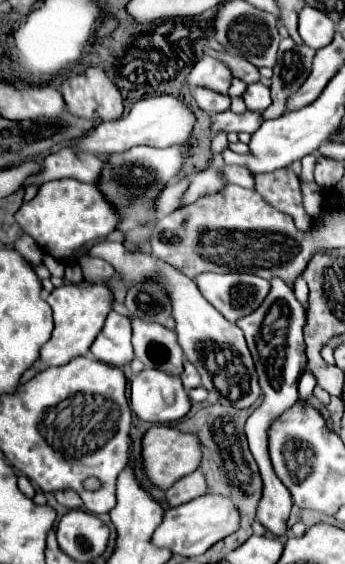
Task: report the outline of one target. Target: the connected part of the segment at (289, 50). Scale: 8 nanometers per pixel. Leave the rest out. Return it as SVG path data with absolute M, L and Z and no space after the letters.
M284 38L280 42L280 48L278 48L278 62L274 66L274 76L272 76L272 104L262 112L264 118L278 118L286 112L286 98L288 94L296 92L304 80L308 78L310 74L310 66L312 66L312 56L314 56L314 50L308 48L306 44L296 44L292 38Z

